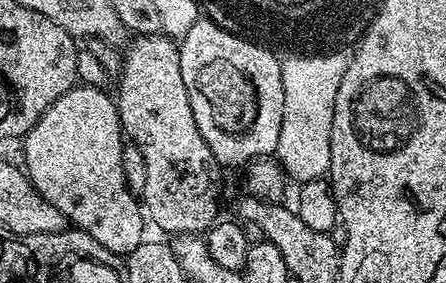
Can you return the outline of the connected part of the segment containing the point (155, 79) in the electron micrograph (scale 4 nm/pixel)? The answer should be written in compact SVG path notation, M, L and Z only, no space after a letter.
M163 32L136 35L127 42L122 56L120 94L115 94L114 100L125 138L136 145L146 159L142 205L147 220L151 224L153 221L167 235L203 234L218 220L222 166L214 151L206 147L198 123L194 123L190 95L186 95L186 83L182 83L177 42L165 37Z

